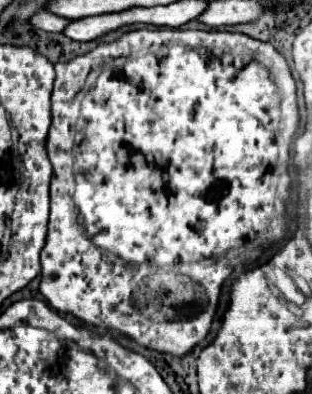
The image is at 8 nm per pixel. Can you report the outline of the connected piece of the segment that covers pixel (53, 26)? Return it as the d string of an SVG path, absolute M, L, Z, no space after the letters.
M42 11L42 13L36 13L30 23L36 27L36 29L42 29L42 31L50 31L50 33L62 33L62 29L66 29L66 25L70 23L70 19L66 17L58 17L50 11Z

